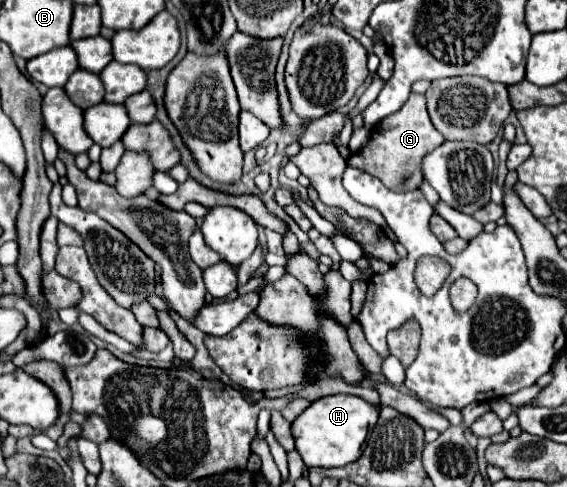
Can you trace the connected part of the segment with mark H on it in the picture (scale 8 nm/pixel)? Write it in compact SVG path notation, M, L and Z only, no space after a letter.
M333 394L319 398L293 422L297 452L301 454L307 468L313 468L315 464L323 464L323 462L351 464L363 454L363 442L367 438L369 426L373 430L377 418L379 418L379 406L369 404L359 396Z

